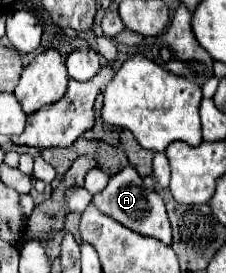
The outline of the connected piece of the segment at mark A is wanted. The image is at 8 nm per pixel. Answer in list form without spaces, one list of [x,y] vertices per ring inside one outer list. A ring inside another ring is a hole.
[[[127,165],[121,173],[113,175],[109,179],[107,187],[101,193],[93,195],[93,205],[101,213],[113,217],[121,225],[125,225],[125,227],[129,227],[129,229],[133,229],[133,231],[137,231],[141,235],[157,237],[159,241],[163,241],[167,245],[171,243],[171,225],[169,225],[169,219],[167,219],[167,213],[165,213],[163,199],[157,193],[145,189],[143,179],[137,175],[137,171],[131,165]]]

